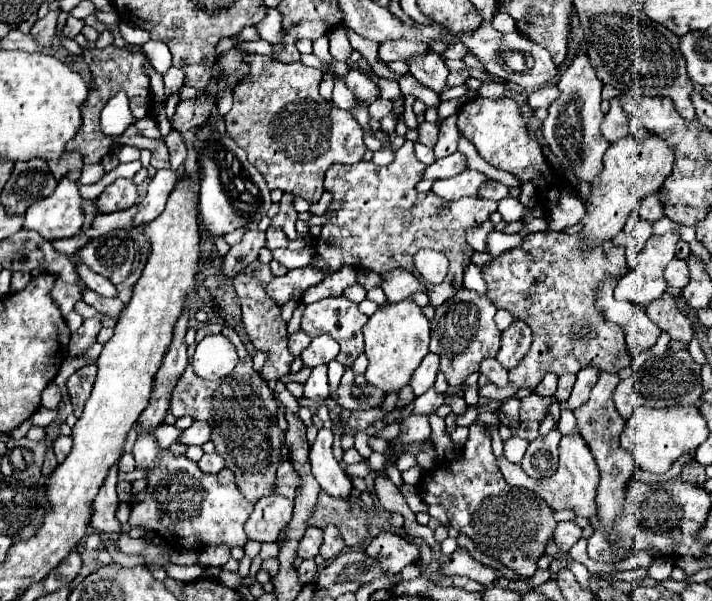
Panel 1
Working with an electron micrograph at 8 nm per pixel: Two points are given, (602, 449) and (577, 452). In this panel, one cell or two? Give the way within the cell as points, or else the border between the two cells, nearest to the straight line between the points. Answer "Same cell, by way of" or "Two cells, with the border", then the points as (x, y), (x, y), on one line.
Two cells, with the border (576, 429), (580, 430), (586, 445), (589, 445), (593, 458), (596, 460), (600, 470), (600, 480), (596, 487), (597, 513)

